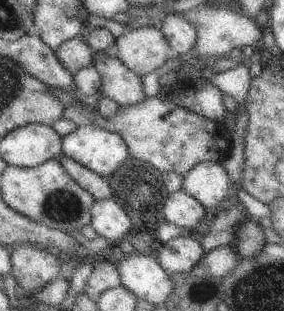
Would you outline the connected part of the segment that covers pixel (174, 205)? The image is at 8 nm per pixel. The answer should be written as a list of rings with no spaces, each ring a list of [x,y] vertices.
[[[181,188],[169,195],[162,213],[167,223],[194,230],[207,211]]]

